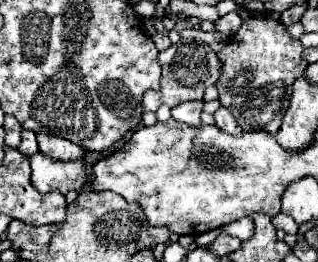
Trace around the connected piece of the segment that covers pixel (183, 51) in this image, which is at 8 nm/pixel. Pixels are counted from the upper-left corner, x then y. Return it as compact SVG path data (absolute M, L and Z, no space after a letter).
M180 40L178 44L172 44L168 50L162 50L158 54L158 62L162 66L162 80L160 80L160 90L148 90L144 94L142 106L146 112L156 112L160 104L168 104L174 108L180 102L186 100L202 100L204 90L208 86L214 86L216 80L220 78L220 60L212 52L212 48L200 40Z

